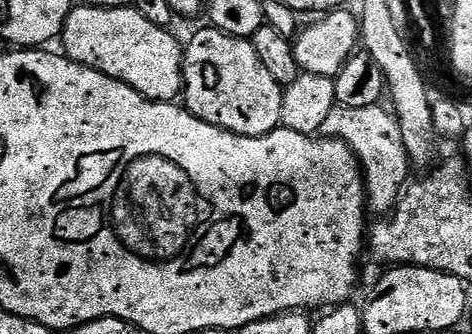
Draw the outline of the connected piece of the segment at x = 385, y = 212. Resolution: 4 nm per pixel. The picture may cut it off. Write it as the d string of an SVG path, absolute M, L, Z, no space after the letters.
M335 105L325 118L320 134L324 138L341 140L353 151L365 180L367 209L370 214L385 217L392 214L411 174L401 127L395 115L384 106L364 106L358 109Z

